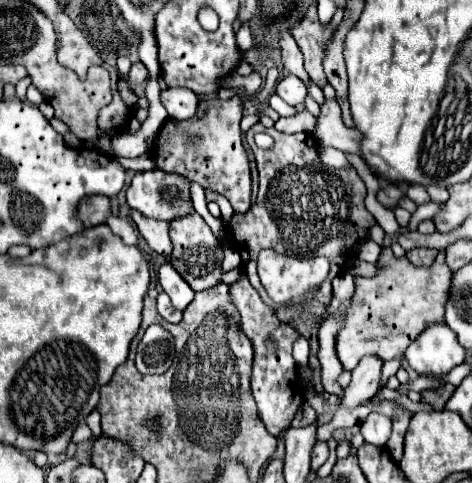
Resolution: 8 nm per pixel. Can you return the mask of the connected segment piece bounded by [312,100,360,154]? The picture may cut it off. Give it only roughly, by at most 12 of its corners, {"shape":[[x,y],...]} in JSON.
{"shape":[[324,100],[312,134],[320,146],[358,154],[360,134],[342,124],[336,100]]}

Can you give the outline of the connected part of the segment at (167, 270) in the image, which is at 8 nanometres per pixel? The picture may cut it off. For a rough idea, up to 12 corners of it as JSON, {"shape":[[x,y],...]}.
{"shape":[[162,264],[158,282],[174,308],[184,310],[194,292],[172,264]]}

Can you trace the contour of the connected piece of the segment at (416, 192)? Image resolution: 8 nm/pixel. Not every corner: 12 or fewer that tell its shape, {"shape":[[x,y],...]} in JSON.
{"shape":[[410,186],[406,190],[418,206],[430,202],[430,194],[424,186]]}

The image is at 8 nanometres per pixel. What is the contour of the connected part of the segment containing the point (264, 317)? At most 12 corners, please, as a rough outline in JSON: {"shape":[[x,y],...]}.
{"shape":[[248,278],[232,288],[256,352],[250,384],[274,436],[290,428],[302,396],[282,324]]}

